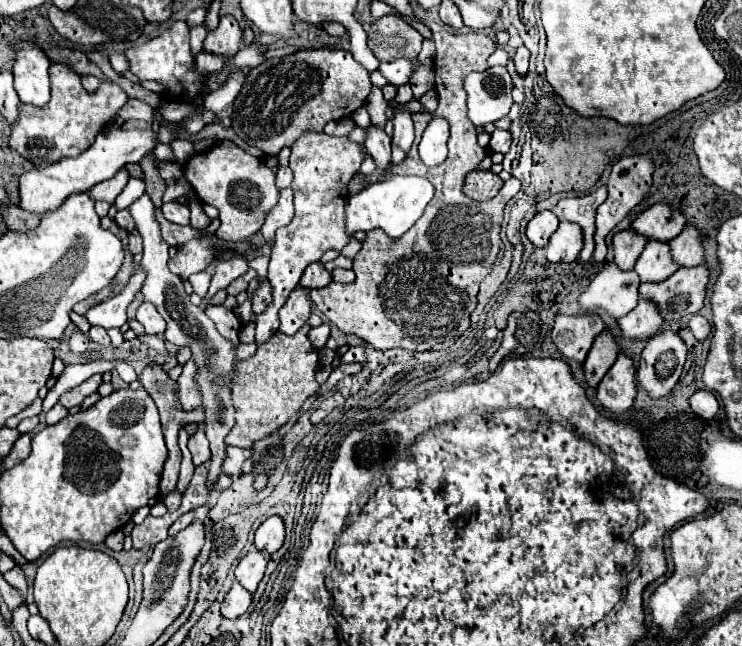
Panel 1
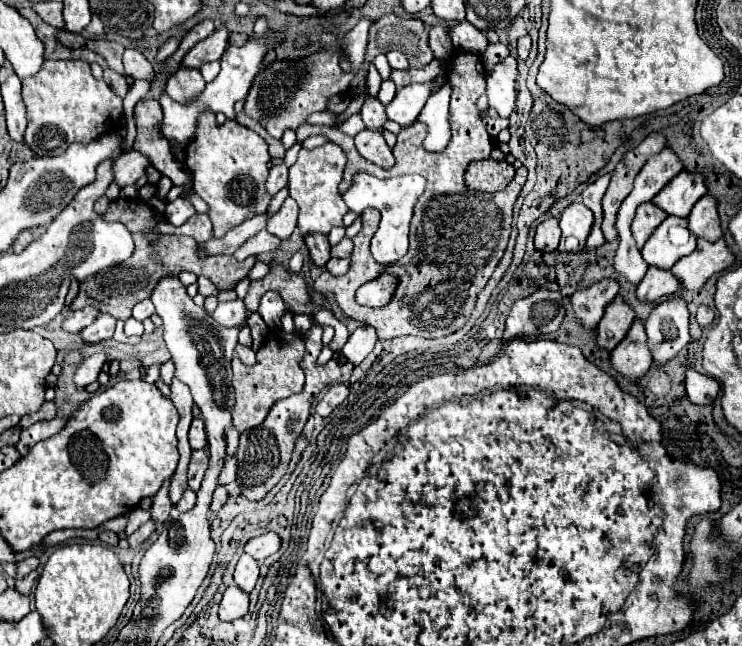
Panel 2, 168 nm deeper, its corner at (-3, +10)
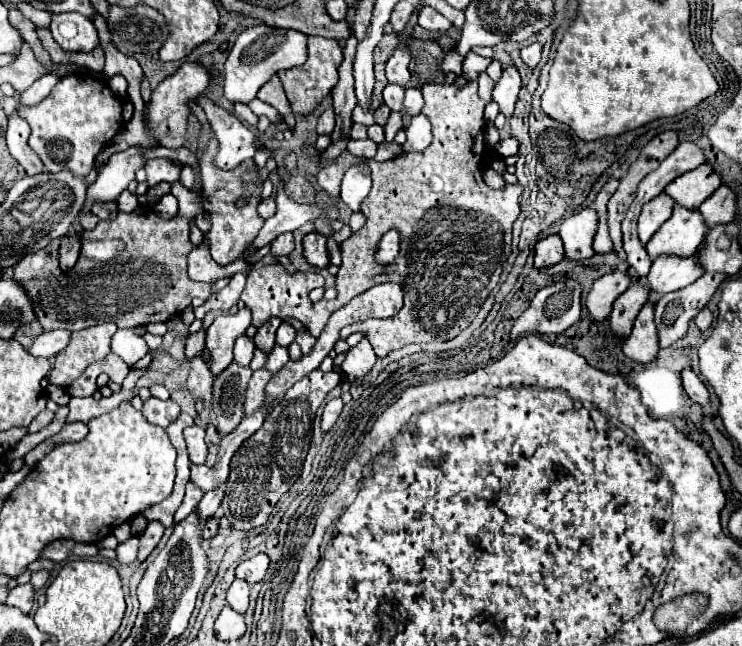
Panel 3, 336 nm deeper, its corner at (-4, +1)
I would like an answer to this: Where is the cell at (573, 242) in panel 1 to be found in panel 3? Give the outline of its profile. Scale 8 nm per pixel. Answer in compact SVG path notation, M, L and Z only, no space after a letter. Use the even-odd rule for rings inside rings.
M583 209L561 223L559 237L565 245L565 257L573 261L581 261L593 257L593 235L597 231L597 213L595 209Z

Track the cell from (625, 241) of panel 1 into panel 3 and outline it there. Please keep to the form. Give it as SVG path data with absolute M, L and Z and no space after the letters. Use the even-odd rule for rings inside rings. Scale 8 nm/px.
M665 193L657 195L655 199L643 205L639 215L639 241L643 245L647 245L649 239L659 231L659 227L671 217L673 205L675 205L673 199L667 197Z

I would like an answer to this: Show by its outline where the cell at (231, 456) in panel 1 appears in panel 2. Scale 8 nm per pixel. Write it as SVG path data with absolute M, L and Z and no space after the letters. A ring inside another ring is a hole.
M228 458L226 464L222 466L222 472L218 476L218 482L220 482L220 486L226 486L226 484L234 482L234 478L236 478L236 460L234 458Z

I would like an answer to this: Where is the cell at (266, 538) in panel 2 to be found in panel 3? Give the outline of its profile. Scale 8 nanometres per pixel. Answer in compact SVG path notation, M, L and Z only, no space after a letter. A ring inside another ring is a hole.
M257 553L251 559L245 559L237 565L235 575L239 579L245 579L247 583L259 583L269 569L269 557L265 553Z

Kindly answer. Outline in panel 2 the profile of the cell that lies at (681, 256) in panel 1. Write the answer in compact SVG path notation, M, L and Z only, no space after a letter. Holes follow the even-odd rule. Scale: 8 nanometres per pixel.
M712 194L702 196L690 216L688 216L688 228L690 232L694 232L698 238L706 238L710 242L718 240L722 236L722 228L720 228L720 216L718 216L718 202Z

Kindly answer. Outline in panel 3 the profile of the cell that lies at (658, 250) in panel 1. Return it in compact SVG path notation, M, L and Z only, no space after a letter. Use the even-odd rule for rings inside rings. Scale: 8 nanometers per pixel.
M675 205L673 215L647 243L647 253L651 259L659 255L679 255L691 257L697 253L705 237L705 225L699 211L687 211Z

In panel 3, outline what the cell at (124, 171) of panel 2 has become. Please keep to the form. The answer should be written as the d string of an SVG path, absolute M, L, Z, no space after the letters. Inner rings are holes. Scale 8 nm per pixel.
M149 159L145 163L145 173L147 173L147 183L149 187L155 187L161 181L173 183L179 179L181 163L171 161L171 159Z

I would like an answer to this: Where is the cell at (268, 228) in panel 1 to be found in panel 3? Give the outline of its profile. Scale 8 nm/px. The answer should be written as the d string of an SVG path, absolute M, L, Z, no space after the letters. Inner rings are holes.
M281 233L279 237L275 237L271 241L271 255L281 257L281 255L289 255L293 251L293 233Z

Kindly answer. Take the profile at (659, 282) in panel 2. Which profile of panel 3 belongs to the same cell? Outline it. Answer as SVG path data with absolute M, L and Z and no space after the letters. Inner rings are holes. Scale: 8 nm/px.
M661 255L653 261L651 271L647 275L647 285L651 291L659 295L667 295L675 289L683 289L691 285L703 271L695 265L695 255L685 259L685 257L667 257Z

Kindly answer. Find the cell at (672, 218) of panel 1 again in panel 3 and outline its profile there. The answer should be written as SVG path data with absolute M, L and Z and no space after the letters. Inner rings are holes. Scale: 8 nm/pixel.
M699 165L697 169L671 181L665 187L665 193L685 209L699 209L699 205L705 199L709 199L719 187L721 187L719 171L709 165Z

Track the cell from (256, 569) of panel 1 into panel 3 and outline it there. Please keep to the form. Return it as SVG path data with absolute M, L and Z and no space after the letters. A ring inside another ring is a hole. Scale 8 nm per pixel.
M235 579L233 585L231 585L229 591L227 591L227 603L229 603L235 611L245 613L247 607L249 607L249 593L251 593L251 585L247 585L247 581Z

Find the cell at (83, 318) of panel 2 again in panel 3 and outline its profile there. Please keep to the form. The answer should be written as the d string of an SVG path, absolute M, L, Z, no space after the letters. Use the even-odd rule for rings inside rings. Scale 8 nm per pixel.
M59 329L59 331L47 331L43 335L39 335L35 339L35 343L27 349L31 355L37 355L37 357L47 357L47 359L53 359L57 353L61 353L67 343L71 339L71 331L67 329Z

